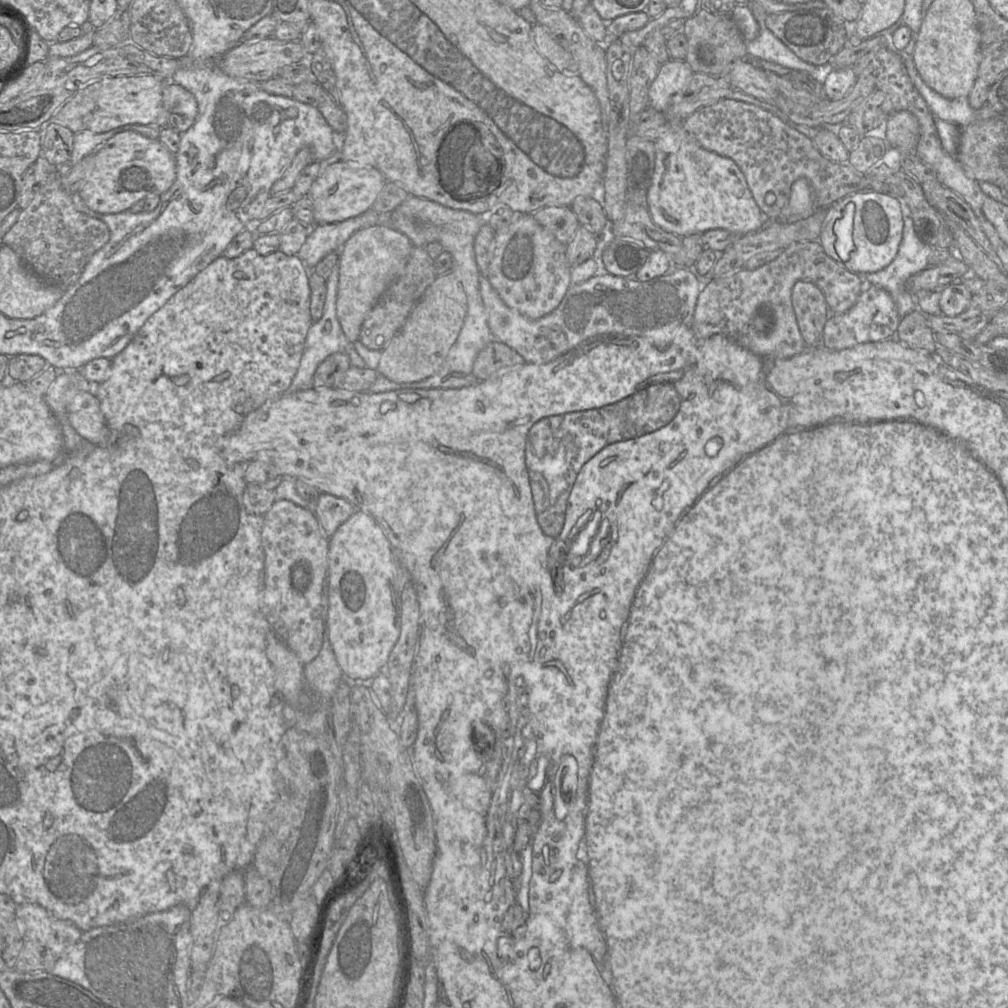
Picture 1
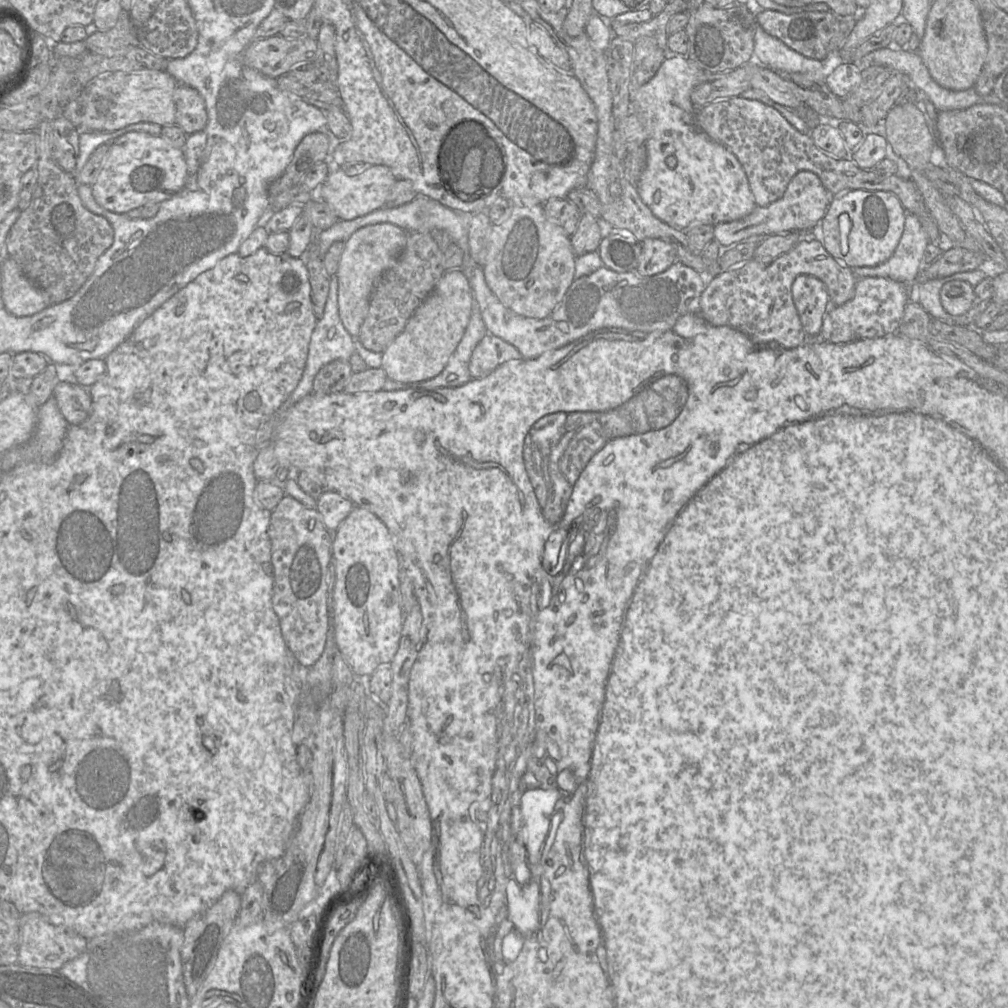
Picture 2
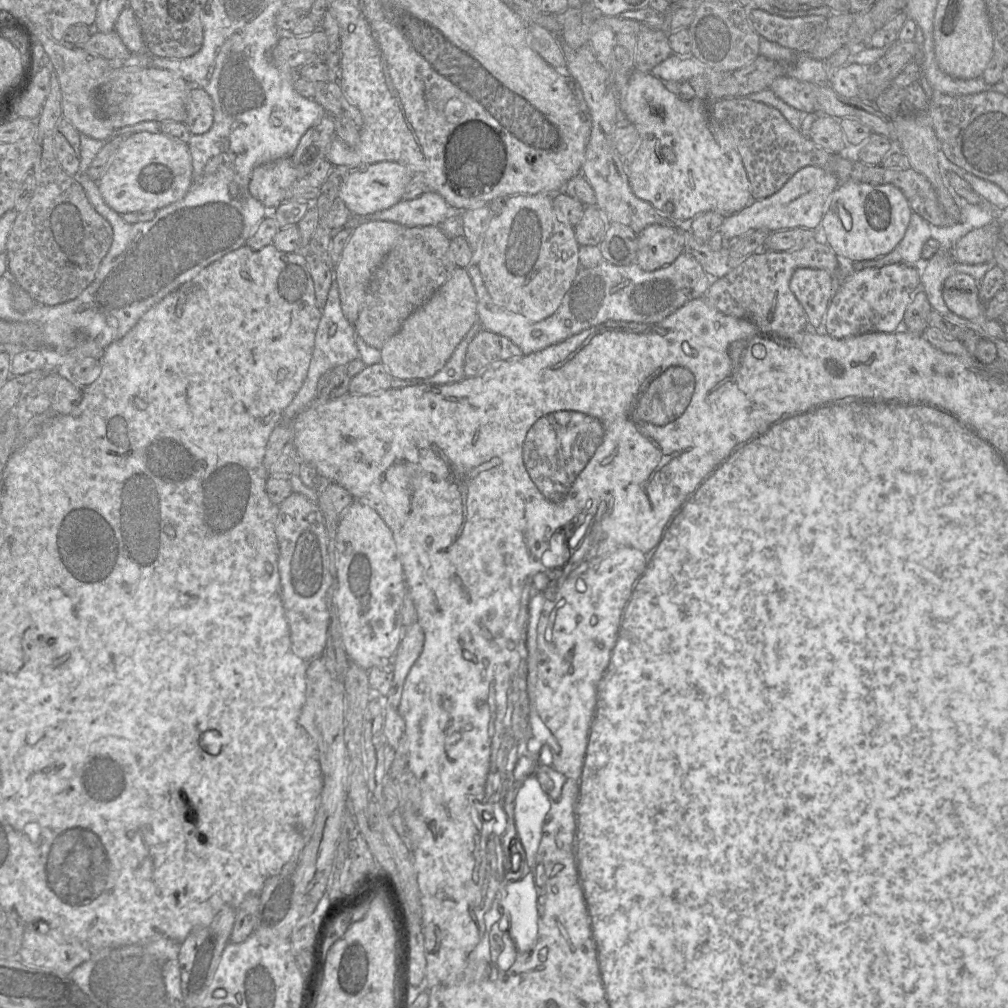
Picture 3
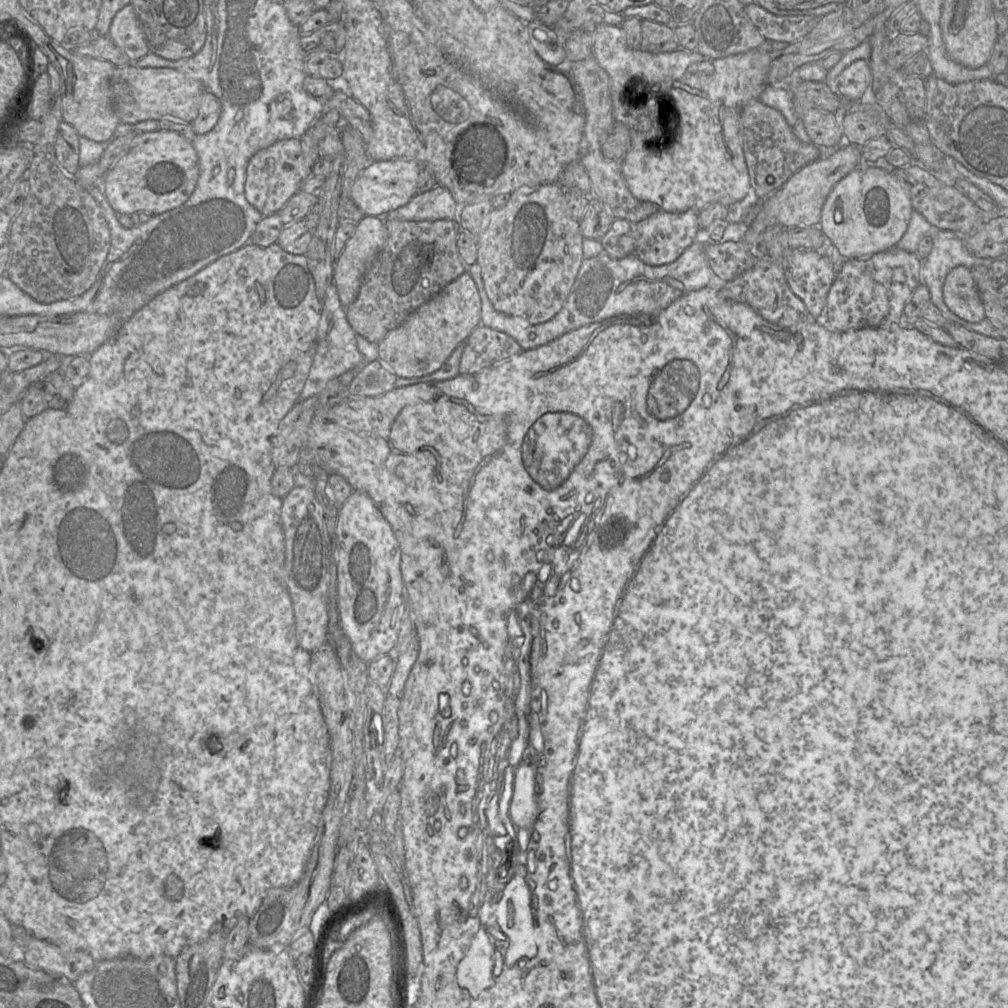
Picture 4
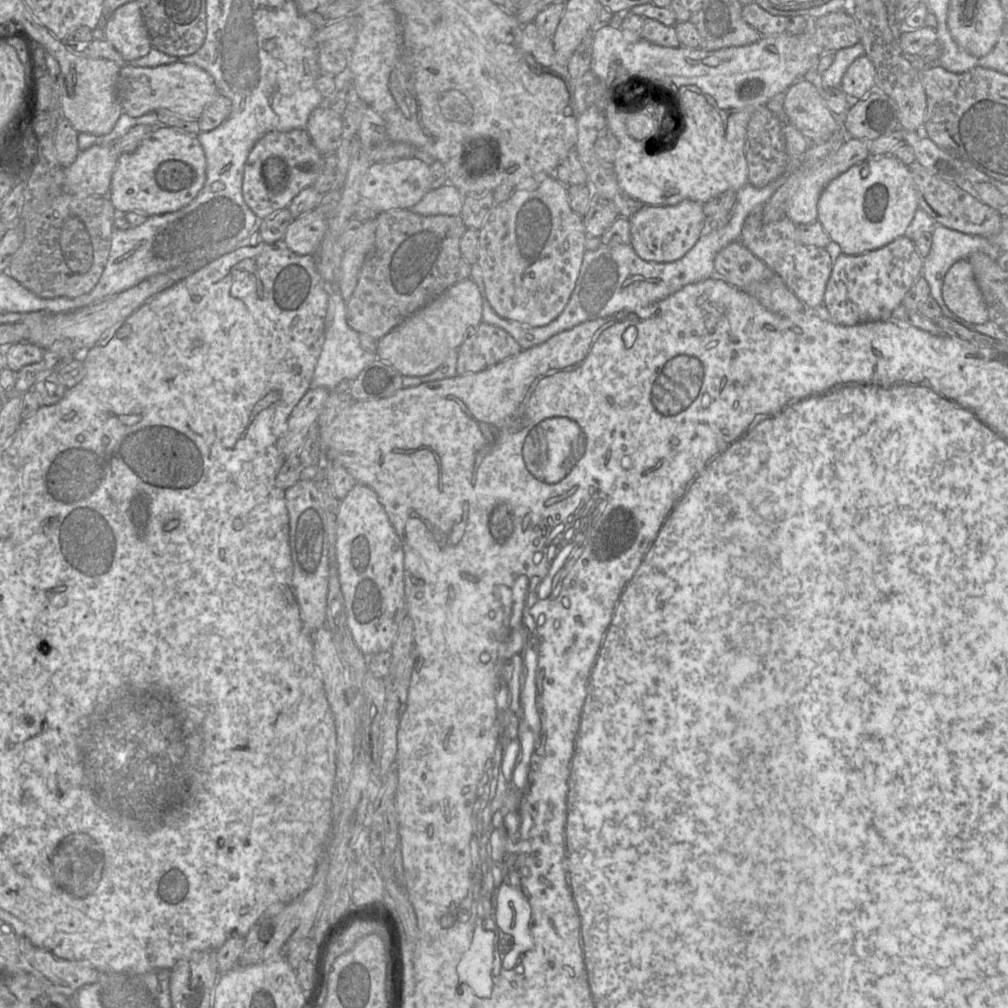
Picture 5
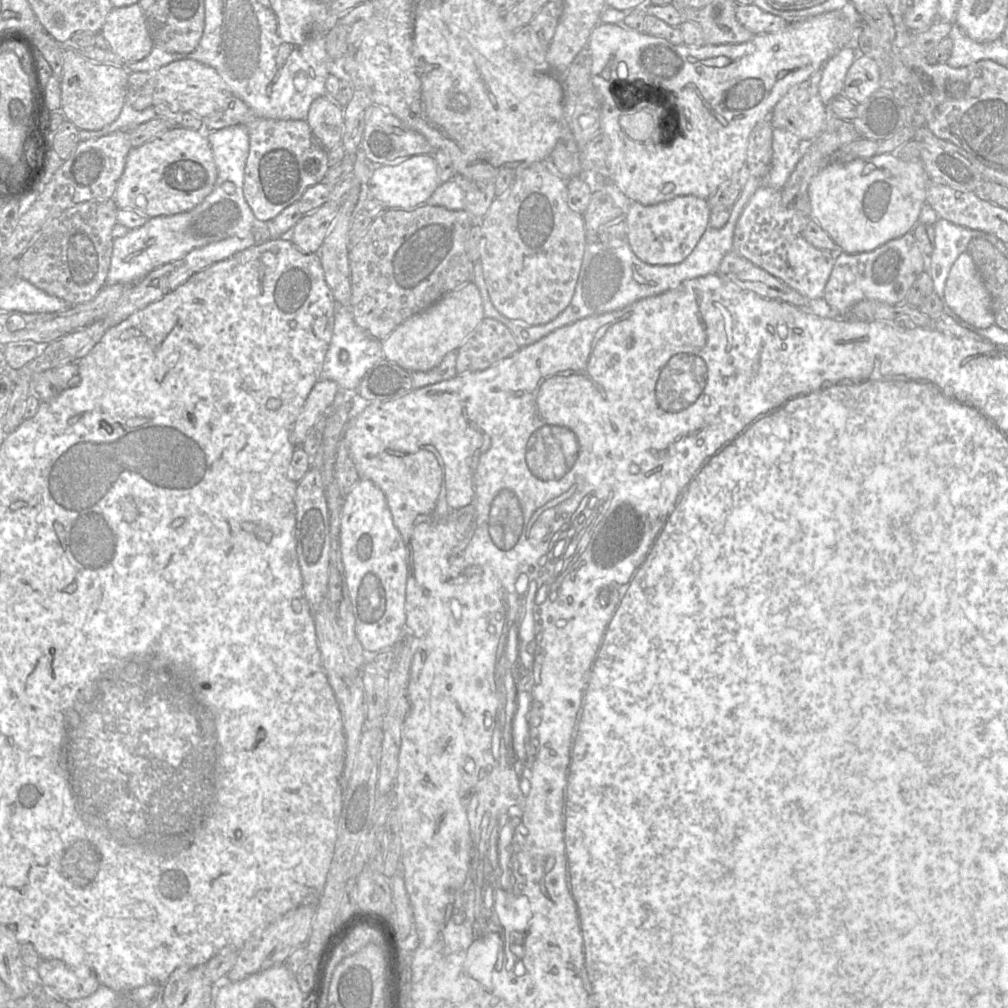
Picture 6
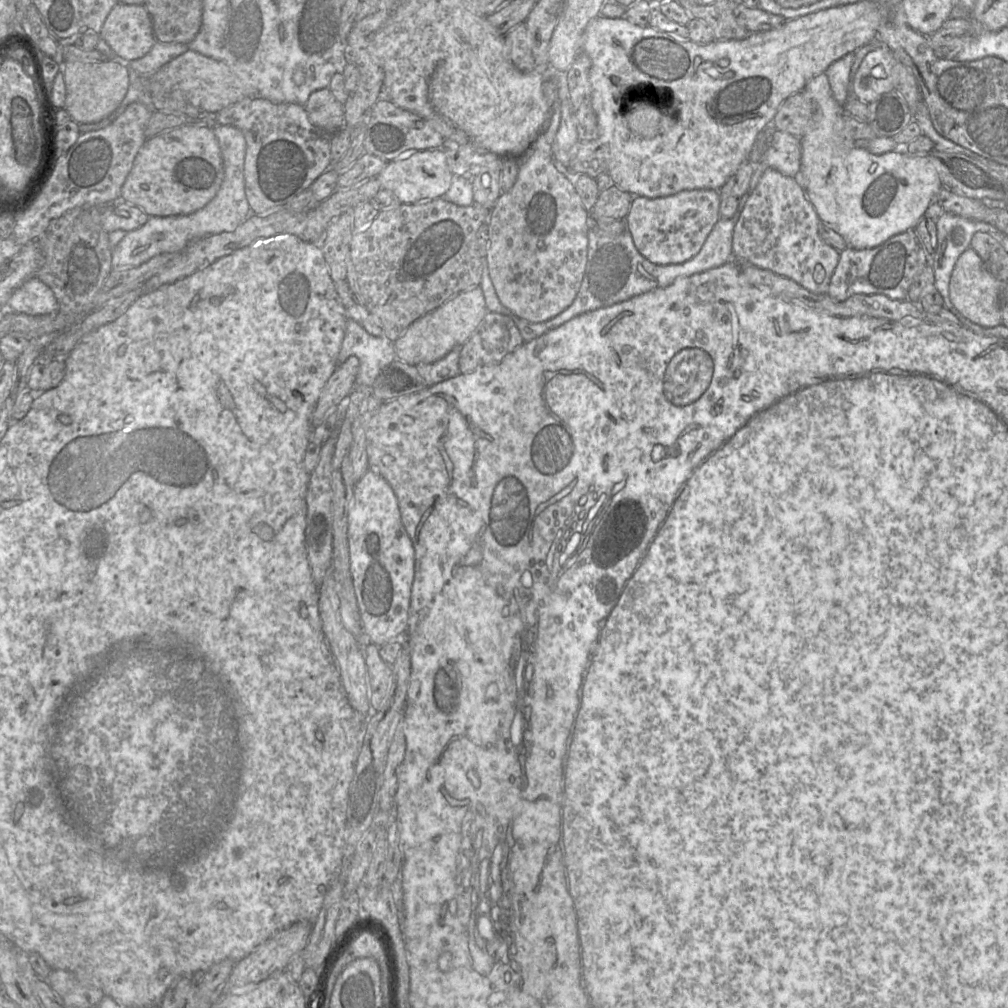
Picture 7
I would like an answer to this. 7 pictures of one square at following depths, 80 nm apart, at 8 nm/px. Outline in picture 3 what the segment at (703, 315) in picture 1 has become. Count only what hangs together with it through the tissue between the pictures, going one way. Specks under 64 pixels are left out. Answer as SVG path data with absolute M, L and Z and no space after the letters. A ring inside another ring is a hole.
M821 223L815 238L803 248L789 252L763 251L751 255L728 274L711 279L708 291L703 296L718 312L755 324L764 333L773 333L781 338L794 338L811 329L808 317L790 290L790 279L798 268L815 268L836 276L839 263L829 245L821 243Z

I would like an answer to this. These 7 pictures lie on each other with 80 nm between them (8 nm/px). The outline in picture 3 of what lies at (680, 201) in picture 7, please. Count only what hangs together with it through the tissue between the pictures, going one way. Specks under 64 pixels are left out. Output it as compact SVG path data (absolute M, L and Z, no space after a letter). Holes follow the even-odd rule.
M652 224L638 234L636 263L645 271L672 264L684 252L685 231L672 225Z

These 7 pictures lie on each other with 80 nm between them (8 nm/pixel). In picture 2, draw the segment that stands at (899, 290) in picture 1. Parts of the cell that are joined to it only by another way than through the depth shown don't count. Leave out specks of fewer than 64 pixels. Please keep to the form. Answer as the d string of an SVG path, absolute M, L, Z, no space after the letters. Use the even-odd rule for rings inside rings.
M907 213L904 232L893 255L877 266L851 270L858 279L883 277L897 281L908 289L909 294L924 267L924 253L929 242L920 219L913 213Z

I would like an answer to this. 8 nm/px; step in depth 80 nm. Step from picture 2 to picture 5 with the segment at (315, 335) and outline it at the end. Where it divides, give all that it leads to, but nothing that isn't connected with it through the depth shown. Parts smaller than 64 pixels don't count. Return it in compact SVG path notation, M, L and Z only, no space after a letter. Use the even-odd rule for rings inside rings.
M330 288L325 317L325 340L316 363L310 389L335 388L343 380L354 380L377 357L377 341L371 336L358 333L346 322L346 302L337 288Z

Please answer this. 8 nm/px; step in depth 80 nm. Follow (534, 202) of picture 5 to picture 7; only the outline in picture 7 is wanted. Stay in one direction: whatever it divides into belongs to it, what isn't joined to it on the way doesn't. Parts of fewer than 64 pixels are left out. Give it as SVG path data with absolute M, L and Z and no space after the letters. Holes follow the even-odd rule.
M534 144L529 154L526 157L522 157L519 162L519 172L515 183L511 189L501 192L494 206L491 208L486 221L489 229L489 244L486 252L486 260L491 282L501 304L516 316L529 322L538 323L557 316L573 302L581 285L587 263L588 231L590 230L591 217L574 187L573 179L563 174L561 167L555 162L552 153L552 145Z

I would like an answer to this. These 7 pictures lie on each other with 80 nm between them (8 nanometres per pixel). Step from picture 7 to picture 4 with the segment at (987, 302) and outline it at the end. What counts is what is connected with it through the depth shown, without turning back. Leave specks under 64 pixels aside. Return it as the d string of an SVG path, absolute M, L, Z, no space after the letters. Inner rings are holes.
M957 266L948 273L943 300L951 312L965 321L979 323L986 319L976 283L967 267Z

